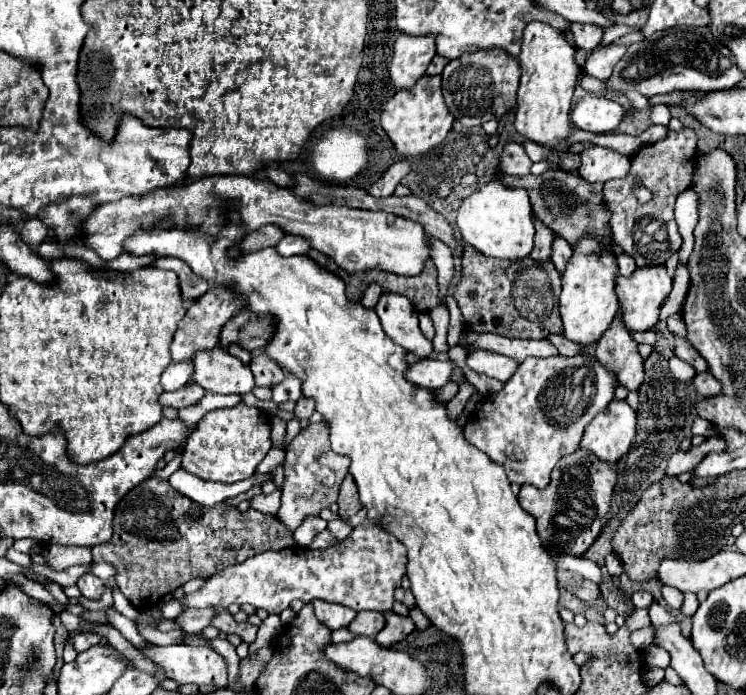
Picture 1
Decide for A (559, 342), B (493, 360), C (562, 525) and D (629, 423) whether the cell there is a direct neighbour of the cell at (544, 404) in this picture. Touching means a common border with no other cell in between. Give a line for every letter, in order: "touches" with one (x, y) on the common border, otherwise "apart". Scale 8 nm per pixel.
A: touches (570, 355)
B: touches (512, 374)
C: touches (536, 486)
D: touches (591, 419)

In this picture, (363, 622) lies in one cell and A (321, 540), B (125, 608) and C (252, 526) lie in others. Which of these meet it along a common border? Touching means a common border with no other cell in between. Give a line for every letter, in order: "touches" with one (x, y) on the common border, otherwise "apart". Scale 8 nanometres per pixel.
A: apart
B: apart
C: apart

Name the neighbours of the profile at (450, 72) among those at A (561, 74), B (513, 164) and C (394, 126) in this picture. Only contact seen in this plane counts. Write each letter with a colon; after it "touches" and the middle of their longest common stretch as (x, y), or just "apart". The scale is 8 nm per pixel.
A: touches (518, 82)
B: apart
C: touches (444, 100)

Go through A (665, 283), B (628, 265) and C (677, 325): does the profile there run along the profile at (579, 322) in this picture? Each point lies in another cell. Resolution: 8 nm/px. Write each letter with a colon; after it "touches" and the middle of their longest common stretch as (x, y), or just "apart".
A: touches (616, 294)
B: touches (617, 264)
C: apart

